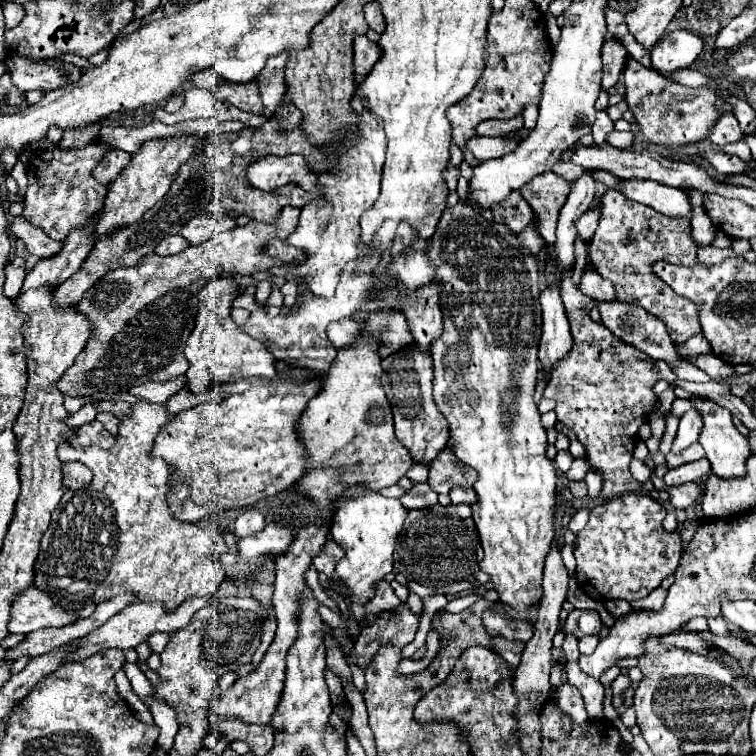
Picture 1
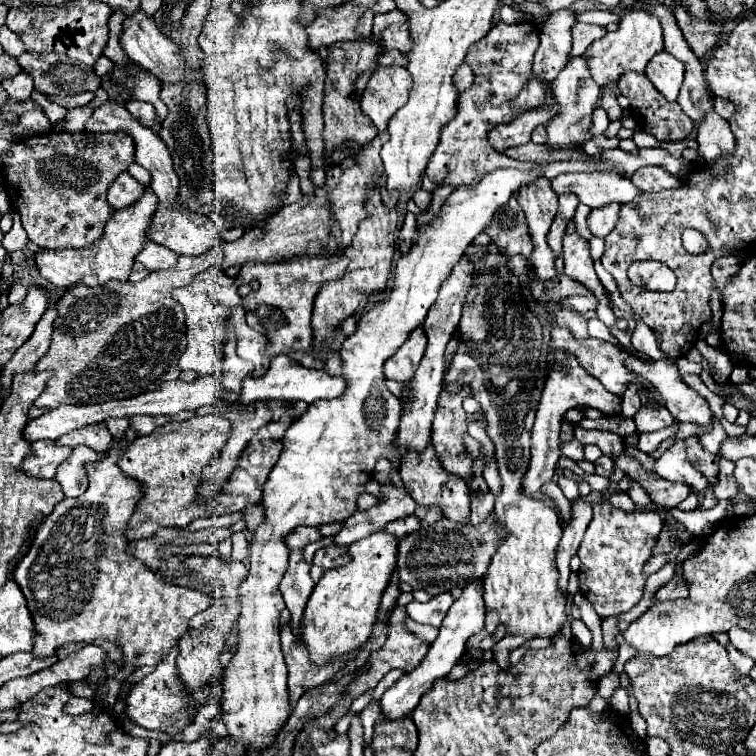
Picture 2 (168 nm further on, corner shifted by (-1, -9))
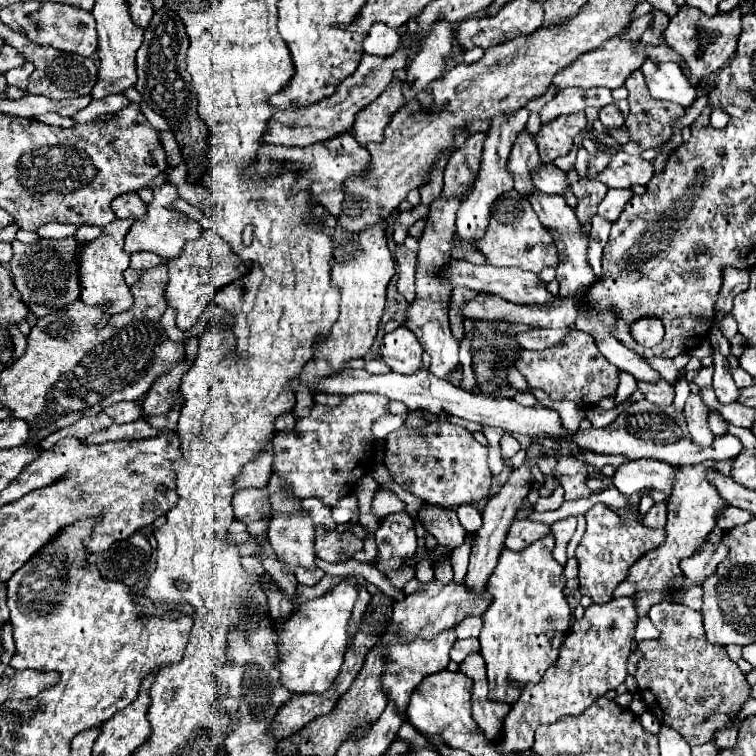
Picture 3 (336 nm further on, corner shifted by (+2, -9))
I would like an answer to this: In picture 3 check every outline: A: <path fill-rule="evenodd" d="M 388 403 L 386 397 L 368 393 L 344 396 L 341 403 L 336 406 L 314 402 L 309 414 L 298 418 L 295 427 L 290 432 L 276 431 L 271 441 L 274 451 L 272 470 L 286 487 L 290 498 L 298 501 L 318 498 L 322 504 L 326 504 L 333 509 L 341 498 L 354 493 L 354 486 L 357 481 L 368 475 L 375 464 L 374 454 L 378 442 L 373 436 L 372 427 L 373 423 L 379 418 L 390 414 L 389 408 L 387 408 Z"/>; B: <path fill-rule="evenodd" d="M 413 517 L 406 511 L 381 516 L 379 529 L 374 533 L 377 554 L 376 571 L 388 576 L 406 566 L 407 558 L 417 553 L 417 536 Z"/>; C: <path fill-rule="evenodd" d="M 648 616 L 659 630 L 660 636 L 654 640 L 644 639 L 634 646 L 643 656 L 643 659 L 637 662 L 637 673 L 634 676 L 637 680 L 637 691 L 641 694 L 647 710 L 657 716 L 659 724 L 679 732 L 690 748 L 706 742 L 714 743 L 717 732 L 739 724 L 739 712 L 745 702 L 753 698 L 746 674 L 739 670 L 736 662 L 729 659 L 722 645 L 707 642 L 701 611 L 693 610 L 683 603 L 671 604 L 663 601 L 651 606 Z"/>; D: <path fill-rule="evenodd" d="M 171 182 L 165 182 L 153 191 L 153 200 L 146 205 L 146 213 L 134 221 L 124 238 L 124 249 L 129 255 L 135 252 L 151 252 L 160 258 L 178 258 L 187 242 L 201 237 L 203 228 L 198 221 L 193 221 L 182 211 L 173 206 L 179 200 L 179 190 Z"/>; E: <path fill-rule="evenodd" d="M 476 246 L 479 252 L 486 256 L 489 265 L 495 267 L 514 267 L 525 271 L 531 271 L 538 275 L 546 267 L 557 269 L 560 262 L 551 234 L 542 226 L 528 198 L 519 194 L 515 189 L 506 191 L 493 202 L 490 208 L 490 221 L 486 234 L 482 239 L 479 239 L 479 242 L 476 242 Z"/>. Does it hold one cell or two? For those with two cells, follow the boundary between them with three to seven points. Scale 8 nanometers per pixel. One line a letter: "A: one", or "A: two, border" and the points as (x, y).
A: one
B: one
C: one
D: one
E: one

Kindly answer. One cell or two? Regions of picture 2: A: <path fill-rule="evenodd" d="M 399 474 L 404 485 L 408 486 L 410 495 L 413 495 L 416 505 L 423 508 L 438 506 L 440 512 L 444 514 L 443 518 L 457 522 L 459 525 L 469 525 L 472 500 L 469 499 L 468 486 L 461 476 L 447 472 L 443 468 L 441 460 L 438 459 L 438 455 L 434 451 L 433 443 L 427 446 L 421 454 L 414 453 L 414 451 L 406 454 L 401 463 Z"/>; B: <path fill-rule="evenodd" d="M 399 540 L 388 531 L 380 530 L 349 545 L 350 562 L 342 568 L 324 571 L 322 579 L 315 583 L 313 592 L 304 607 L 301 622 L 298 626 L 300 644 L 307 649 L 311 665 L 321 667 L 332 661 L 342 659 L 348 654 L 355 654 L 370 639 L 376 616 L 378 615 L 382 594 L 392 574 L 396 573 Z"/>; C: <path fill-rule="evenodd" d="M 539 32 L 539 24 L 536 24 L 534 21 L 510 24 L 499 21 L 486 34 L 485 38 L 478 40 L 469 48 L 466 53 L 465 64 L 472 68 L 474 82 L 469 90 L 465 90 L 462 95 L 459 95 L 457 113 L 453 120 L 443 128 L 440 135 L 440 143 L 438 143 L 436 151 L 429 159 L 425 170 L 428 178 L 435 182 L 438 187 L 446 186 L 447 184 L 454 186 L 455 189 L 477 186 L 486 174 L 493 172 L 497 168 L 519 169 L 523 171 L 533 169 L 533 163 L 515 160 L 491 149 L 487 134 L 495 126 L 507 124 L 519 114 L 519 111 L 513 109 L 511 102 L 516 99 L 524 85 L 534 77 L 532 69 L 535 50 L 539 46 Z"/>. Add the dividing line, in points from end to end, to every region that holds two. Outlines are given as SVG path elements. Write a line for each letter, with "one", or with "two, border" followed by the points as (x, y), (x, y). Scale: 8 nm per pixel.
A: one
B: one
C: one

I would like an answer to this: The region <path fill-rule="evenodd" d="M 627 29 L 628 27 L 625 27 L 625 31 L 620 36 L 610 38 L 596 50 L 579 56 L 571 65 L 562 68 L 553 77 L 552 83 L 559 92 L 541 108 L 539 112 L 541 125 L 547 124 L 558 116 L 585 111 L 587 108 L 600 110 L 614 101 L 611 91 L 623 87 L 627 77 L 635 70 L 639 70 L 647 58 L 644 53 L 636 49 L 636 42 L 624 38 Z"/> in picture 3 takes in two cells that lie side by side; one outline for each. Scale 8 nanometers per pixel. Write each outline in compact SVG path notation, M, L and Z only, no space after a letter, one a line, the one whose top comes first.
M625 27L625 31L620 36L610 38L603 46L579 56L571 65L562 68L553 77L552 83L554 83L554 86L557 89L568 87L576 87L576 89L602 87L609 91L620 88L620 86L623 87L627 77L635 72L635 70L639 70L647 58L644 53L640 53L639 49L636 49L636 42L624 38L627 29L628 27Z
M568 87L558 91L554 98L541 108L539 112L541 125L547 124L558 116L585 111L587 108L600 110L614 101L612 92L602 87L591 89Z

